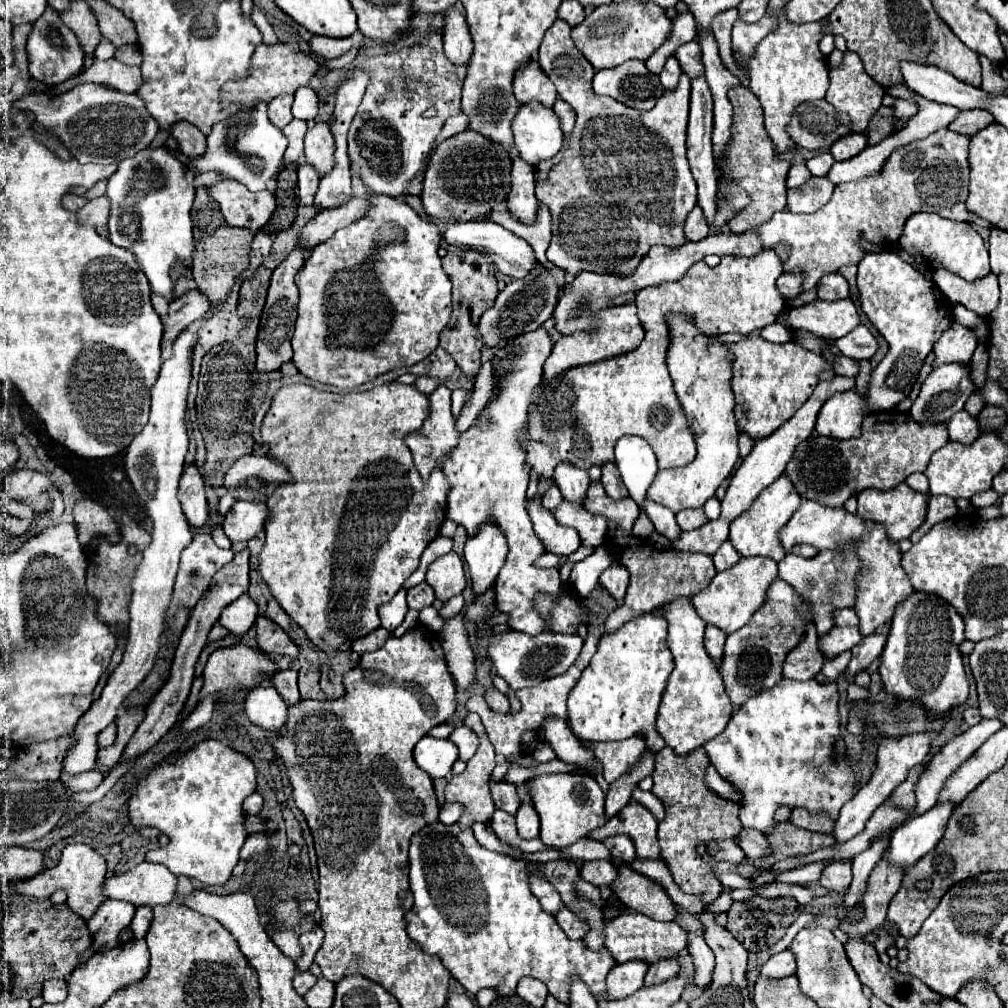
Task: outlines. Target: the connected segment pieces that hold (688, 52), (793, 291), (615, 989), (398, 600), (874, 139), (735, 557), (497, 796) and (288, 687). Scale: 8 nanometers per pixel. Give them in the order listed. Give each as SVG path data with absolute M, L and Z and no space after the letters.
M689 42L689 44L683 44L679 50L677 50L677 60L683 68L683 72L693 80L693 78L699 78L703 76L703 66L701 66L701 46L697 46L697 42Z
M801 270L783 272L783 274L777 278L777 290L781 292L781 296L783 296L787 302L789 302L789 300L795 300L797 296L803 294L803 290L801 290L801 280L803 280Z
M627 962L627 964L617 964L611 974L607 976L607 994L603 996L605 1000L619 1000L627 998L633 992L637 992L637 982L643 982L645 972L649 966L645 962Z
M399 590L391 602L383 604L379 608L379 616L381 616L381 626L387 628L389 632L393 632L405 618L407 614L407 602L405 602L405 590Z
M881 106L881 108L875 112L875 116L871 118L869 128L867 128L869 146L873 146L873 144L881 142L883 138L887 138L893 130L895 130L895 114L893 114L893 108Z
M725 542L721 544L721 548L713 554L713 562L715 562L715 568L721 572L721 570L727 570L731 566L735 566L737 562L741 560L741 554L733 548L731 542Z
M491 778L491 780L489 780L489 786L491 786L489 790L491 790L491 798L493 798L495 806L497 806L499 810L505 810L505 812L509 812L509 814L515 814L517 808L519 808L519 804L521 804L517 786L511 784L511 782L507 782L505 778L499 780L499 782L495 782L495 780Z
M283 670L283 672L277 672L275 676L271 676L271 684L275 686L275 690L281 694L281 698L287 702L287 704L297 704L301 700L299 696L299 690L297 690L297 670Z

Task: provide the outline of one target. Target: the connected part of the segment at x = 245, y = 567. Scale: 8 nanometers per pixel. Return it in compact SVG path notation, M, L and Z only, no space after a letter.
M243 550L239 554L235 554L235 558L231 560L229 566L223 566L215 578L213 578L213 584L211 588L203 594L203 598L199 600L199 604L195 606L193 610L193 616L179 640L179 646L175 650L175 660L173 660L173 666L171 666L171 678L169 682L161 688L161 692L153 698L153 702L147 706L147 716L145 720L141 722L141 726L137 728L137 732L133 734L133 738L129 740L129 744L125 746L125 752L121 756L123 762L127 760L133 760L141 754L145 754L151 746L155 746L177 722L183 706L185 706L185 700L189 696L189 690L191 690L191 682L193 682L193 672L195 672L195 664L199 660L199 654L203 650L203 646L207 644L207 634L209 630L213 628L213 624L219 620L221 616L221 610L231 604L233 600L237 600L243 592L247 592L247 586L249 586L249 550Z

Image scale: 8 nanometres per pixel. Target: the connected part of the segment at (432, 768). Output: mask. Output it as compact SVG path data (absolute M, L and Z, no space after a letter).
M423 736L415 746L415 762L421 770L425 770L431 778L445 778L455 760L459 758L459 750L451 740Z

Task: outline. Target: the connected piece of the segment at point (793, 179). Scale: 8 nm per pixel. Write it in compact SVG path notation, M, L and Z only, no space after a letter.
M795 164L795 166L791 166L791 170L787 174L787 188L799 188L809 178L811 178L811 172L807 170L807 166L805 164Z

